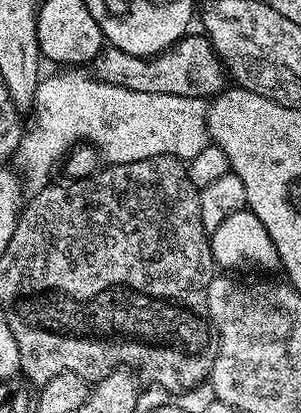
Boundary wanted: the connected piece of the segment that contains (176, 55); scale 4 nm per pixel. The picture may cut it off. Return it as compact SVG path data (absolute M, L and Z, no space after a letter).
M186 35L172 45L171 48L156 53L154 57L140 57L139 55L127 55L127 51L119 51L112 47L102 48L101 52L91 62L92 76L99 81L106 81L119 87L127 87L127 91L143 91L147 95L183 95L184 97L199 97L212 99L226 88L227 74L221 58L213 50L209 38L204 35Z

